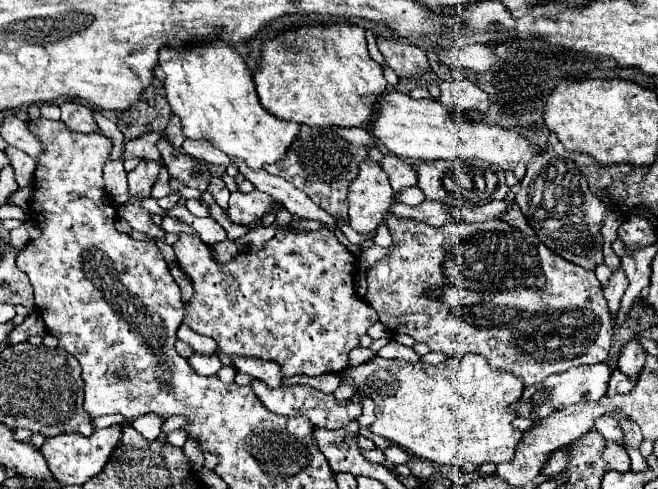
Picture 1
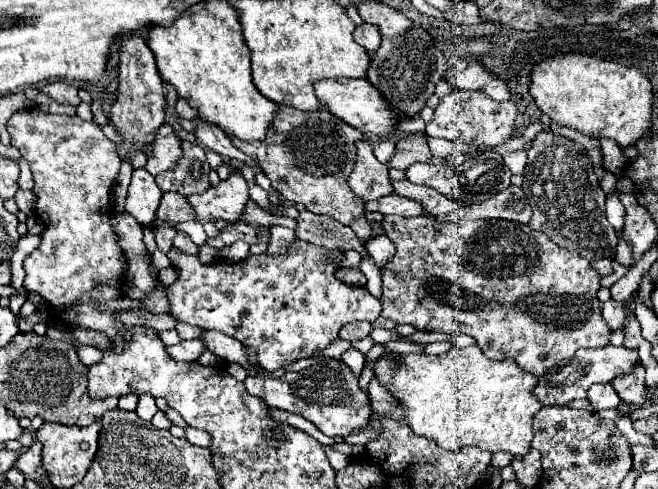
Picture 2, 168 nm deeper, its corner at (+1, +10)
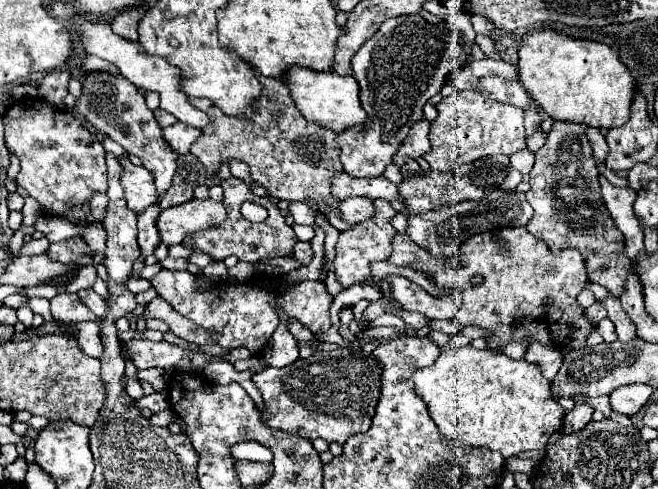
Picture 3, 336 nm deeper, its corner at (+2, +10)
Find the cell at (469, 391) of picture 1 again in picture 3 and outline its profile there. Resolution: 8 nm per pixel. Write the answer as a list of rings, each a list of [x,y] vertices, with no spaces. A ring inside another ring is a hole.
[[[443,347],[439,359],[425,369],[419,369],[413,375],[415,393],[427,403],[429,415],[439,427],[439,433],[447,439],[453,439],[467,447],[489,447],[499,451],[503,457],[519,455],[521,451],[545,449],[547,439],[555,429],[563,425],[563,407],[551,399],[549,379],[541,375],[541,369],[525,359],[511,359],[503,353],[465,347]]]

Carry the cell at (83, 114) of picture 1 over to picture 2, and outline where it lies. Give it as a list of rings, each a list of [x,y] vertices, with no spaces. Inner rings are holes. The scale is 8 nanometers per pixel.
[[[56,81],[56,83],[48,83],[44,89],[42,89],[44,95],[48,95],[50,99],[54,99],[56,103],[66,103],[66,105],[78,105],[80,99],[78,99],[78,91],[72,83],[66,83],[66,81]]]

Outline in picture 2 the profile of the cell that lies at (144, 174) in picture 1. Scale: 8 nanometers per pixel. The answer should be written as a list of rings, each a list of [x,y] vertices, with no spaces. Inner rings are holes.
[[[164,123],[156,135],[154,135],[154,155],[148,159],[146,163],[146,169],[152,173],[152,175],[158,175],[158,173],[164,173],[168,169],[172,169],[178,159],[182,157],[182,147],[180,147],[180,137],[176,135],[176,131],[172,129],[170,123]]]

